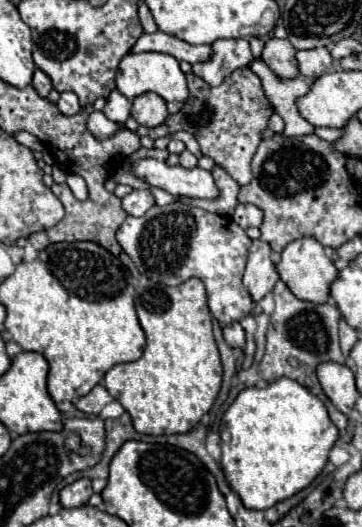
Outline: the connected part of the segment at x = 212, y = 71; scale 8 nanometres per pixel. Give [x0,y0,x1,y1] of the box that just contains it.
[193,39,253,85]

